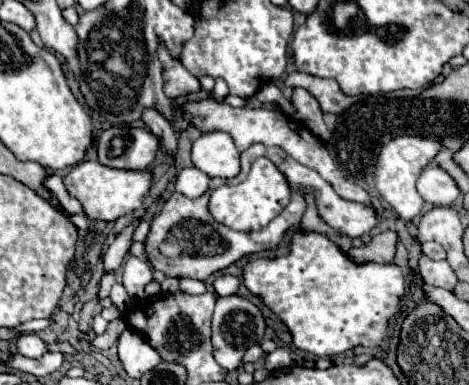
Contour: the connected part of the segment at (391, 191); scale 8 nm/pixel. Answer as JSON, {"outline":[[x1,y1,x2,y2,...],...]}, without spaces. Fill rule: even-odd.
{"outline":[[399,135,395,139,391,139,387,145,383,145,379,161,377,161,377,169,375,169,375,187,381,193,381,197,405,219,405,221,413,221,421,209,423,209,423,199,415,189,415,179,419,177,421,169,433,161,435,153,439,151,441,145,437,145,437,141,433,139,425,139,425,137,413,137,413,135]]}

